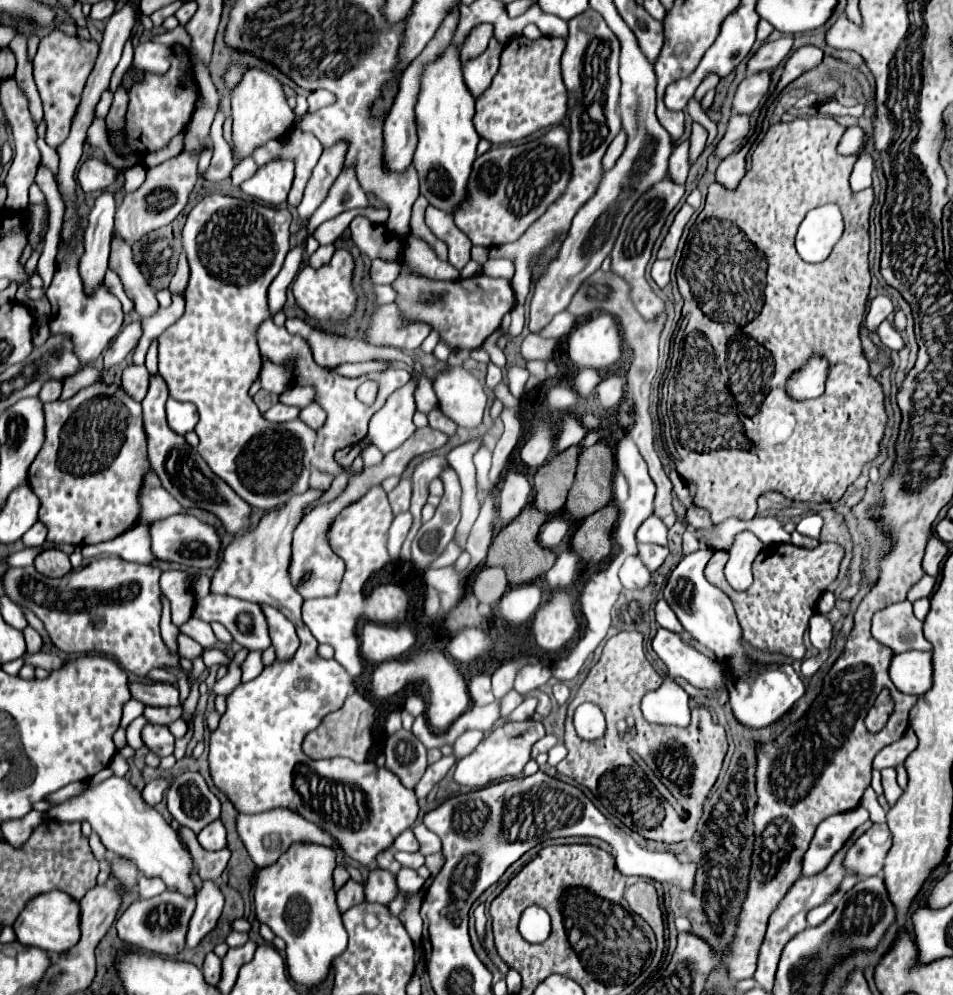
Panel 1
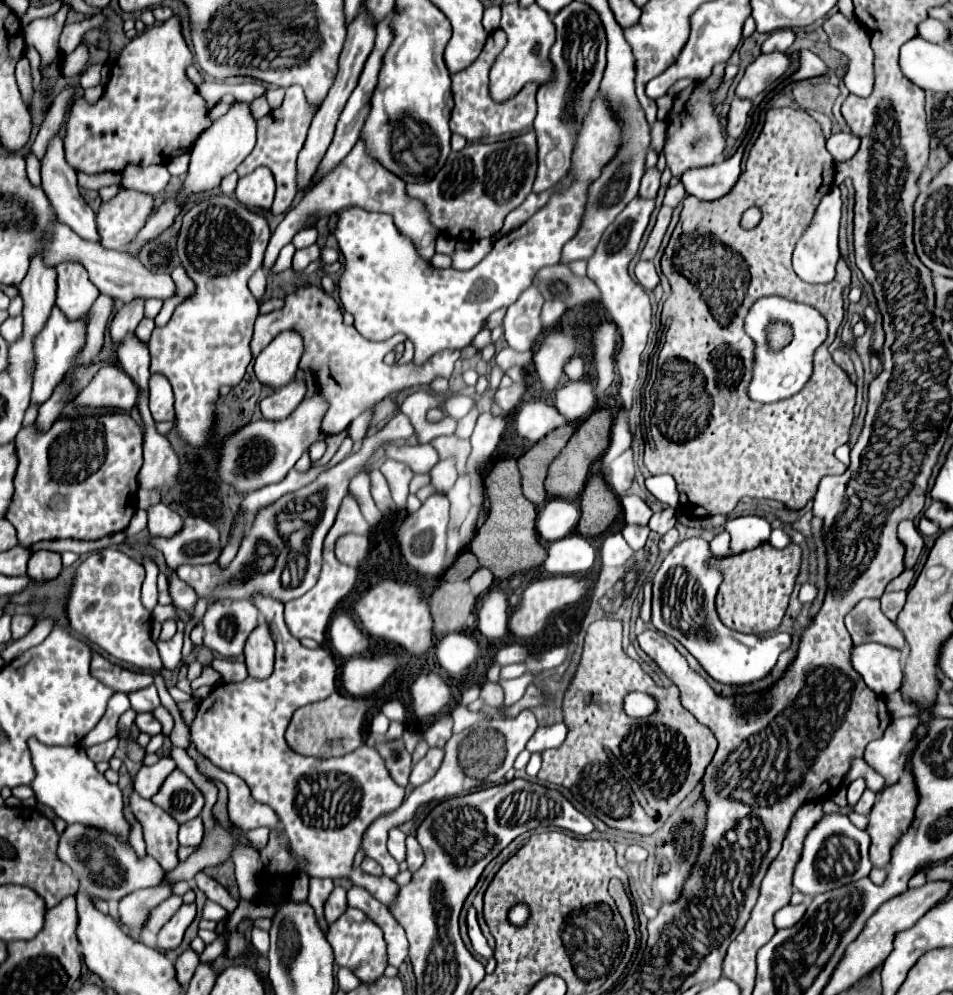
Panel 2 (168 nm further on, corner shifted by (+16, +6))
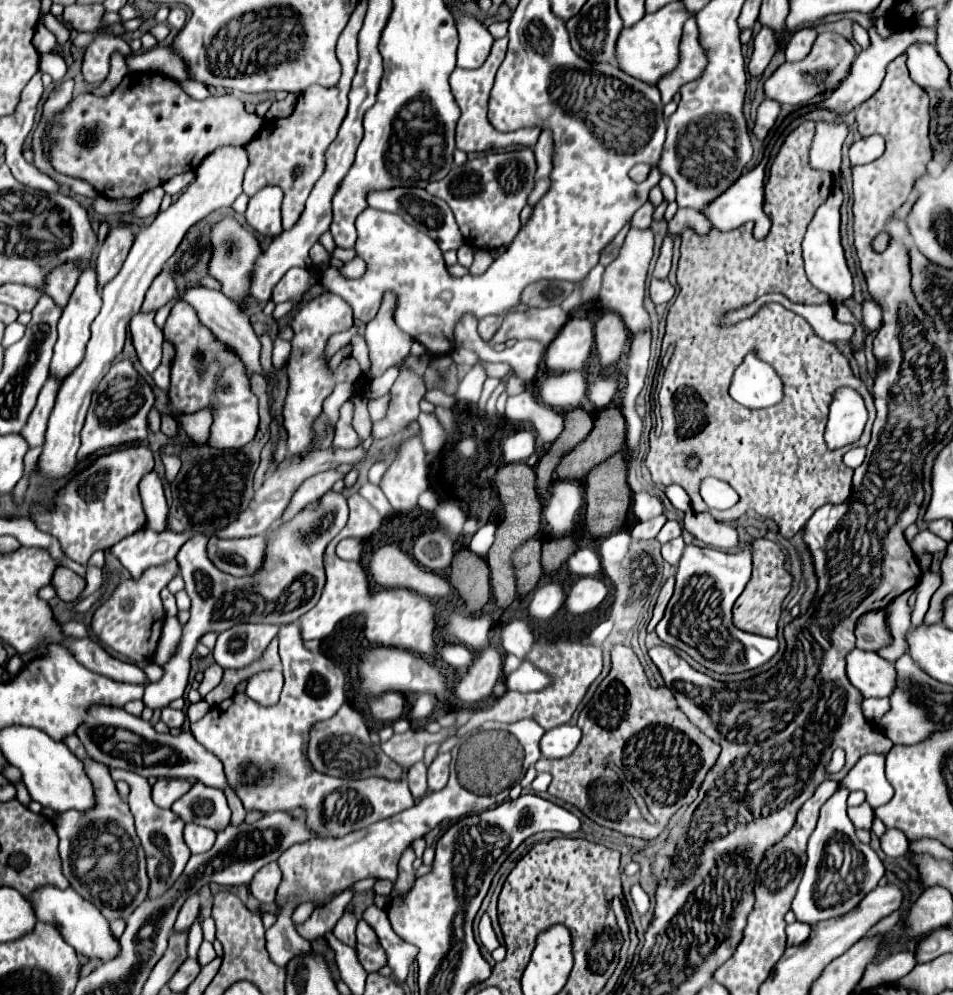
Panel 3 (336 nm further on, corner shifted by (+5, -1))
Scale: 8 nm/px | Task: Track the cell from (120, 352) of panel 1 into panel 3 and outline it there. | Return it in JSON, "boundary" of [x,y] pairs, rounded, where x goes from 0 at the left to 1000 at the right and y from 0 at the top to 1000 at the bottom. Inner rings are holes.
{"boundary":[[[171,271],[158,285],[158,289],[154,291],[154,297],[152,297],[152,304],[148,308],[150,314],[156,314],[156,312],[167,312],[171,306],[175,306],[182,297],[186,297],[186,289],[184,289],[184,279],[182,279],[182,273],[179,271]]]}

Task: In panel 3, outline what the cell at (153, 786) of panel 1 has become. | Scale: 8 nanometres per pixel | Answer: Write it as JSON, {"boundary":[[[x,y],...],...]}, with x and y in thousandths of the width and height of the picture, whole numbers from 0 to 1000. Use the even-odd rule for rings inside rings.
{"boundary":[[[165,784],[161,790],[161,806],[167,812],[179,812],[179,808],[196,798],[200,790],[200,784]]]}

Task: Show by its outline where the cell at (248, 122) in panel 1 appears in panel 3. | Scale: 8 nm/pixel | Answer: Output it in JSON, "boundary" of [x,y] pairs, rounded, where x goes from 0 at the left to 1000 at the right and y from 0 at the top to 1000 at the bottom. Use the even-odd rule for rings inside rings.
{"boundary":[[[238,147],[238,149],[228,149],[221,153],[213,165],[207,169],[207,179],[194,189],[194,193],[179,205],[173,213],[167,213],[165,219],[161,221],[158,227],[150,229],[144,237],[142,243],[135,251],[135,257],[127,269],[127,273],[108,289],[106,299],[108,308],[106,314],[102,316],[95,332],[98,338],[91,346],[91,362],[64,386],[58,402],[58,410],[51,418],[49,434],[47,434],[47,446],[39,464],[39,474],[49,480],[51,484],[60,484],[66,480],[72,480],[75,474],[81,468],[81,452],[85,448],[83,434],[87,430],[87,422],[91,416],[91,410],[95,406],[95,398],[102,390],[102,386],[108,382],[112,376],[114,368],[121,364],[121,360],[127,356],[129,346],[131,346],[131,336],[133,336],[133,326],[137,318],[142,318],[150,306],[152,293],[158,287],[158,281],[171,271],[173,263],[182,257],[186,247],[190,245],[192,237],[196,231],[213,221],[217,215],[230,209],[240,209],[247,199],[255,193],[253,183],[255,183],[255,173],[259,169],[259,153],[255,147]]]}

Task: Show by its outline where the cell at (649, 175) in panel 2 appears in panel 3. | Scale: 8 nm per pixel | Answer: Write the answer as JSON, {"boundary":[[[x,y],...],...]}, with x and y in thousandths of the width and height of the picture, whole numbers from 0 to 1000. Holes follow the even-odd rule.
{"boundary":[[[677,203],[675,209],[671,209],[671,211],[664,215],[664,219],[662,219],[662,229],[673,229],[673,231],[677,231],[677,229],[683,227],[683,223],[685,223],[685,207],[683,207],[683,203]]]}

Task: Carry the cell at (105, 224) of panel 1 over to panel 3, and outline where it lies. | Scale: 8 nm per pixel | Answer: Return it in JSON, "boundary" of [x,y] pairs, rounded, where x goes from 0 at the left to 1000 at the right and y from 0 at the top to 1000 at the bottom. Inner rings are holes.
{"boundary":[[[91,269],[85,279],[83,279],[83,285],[79,287],[79,293],[75,295],[75,302],[72,306],[66,310],[66,316],[62,320],[62,326],[60,326],[60,334],[62,334],[62,340],[60,340],[60,346],[58,346],[58,354],[56,354],[56,362],[54,362],[54,370],[51,370],[51,378],[66,384],[89,360],[89,350],[91,350],[91,344],[93,344],[93,338],[95,338],[95,324],[100,322],[100,318],[104,316],[104,306],[106,306],[106,295],[102,291],[102,277],[100,271]]]}

